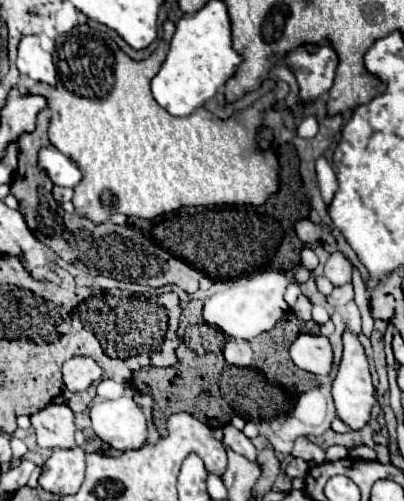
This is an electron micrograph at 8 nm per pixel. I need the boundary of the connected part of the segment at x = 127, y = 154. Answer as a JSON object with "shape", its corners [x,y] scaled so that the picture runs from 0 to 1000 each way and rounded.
{"shape":[[[200,52],[200,56],[181,56],[176,64],[166,68],[151,68],[141,80],[136,80],[136,92],[141,92],[141,168],[136,172],[116,172],[111,164],[92,164],[82,176],[72,176],[72,184],[82,188],[106,188],[116,196],[116,208],[126,216],[126,248],[121,248],[121,279],[126,287],[156,303],[161,311],[171,311],[191,335],[205,343],[205,359],[186,371],[186,391],[181,391],[181,407],[186,415],[196,419],[196,427],[225,435],[230,443],[260,443],[270,423],[300,423],[309,431],[339,431],[339,435],[384,435],[403,427],[423,427],[443,417],[443,411],[527,411],[527,407],[626,407],[626,411],[641,411],[661,399],[661,391],[671,383],[686,379],[686,339],[691,339],[691,323],[686,323],[686,311],[681,311],[681,295],[676,295],[676,279],[681,279],[681,263],[696,255],[696,228],[691,224],[671,224],[671,208],[681,204],[681,188],[666,184],[656,188],[651,196],[641,196],[631,208],[621,208],[616,216],[597,220],[592,224],[592,244],[582,236],[562,236],[562,240],[547,240],[547,236],[532,236],[517,220],[507,216],[493,216],[483,220],[473,232],[458,232],[458,236],[433,236],[423,228],[413,228],[413,220],[403,220],[379,188],[374,188],[374,176],[369,176],[369,164],[374,156],[394,144],[408,112],[413,112],[413,96],[418,88],[403,80],[394,88],[394,96],[359,120],[329,120],[319,116],[304,100],[295,100],[290,92],[275,92],[255,80],[240,80],[235,72],[225,72],[215,64],[220,56],[215,52]]]}

